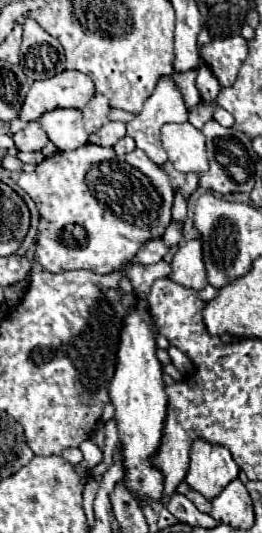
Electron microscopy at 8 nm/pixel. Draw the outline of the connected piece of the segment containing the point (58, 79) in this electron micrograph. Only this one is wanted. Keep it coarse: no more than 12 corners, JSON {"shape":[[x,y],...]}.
{"shape":[[80,71],[34,81],[20,119],[58,107],[82,109],[94,83]]}

